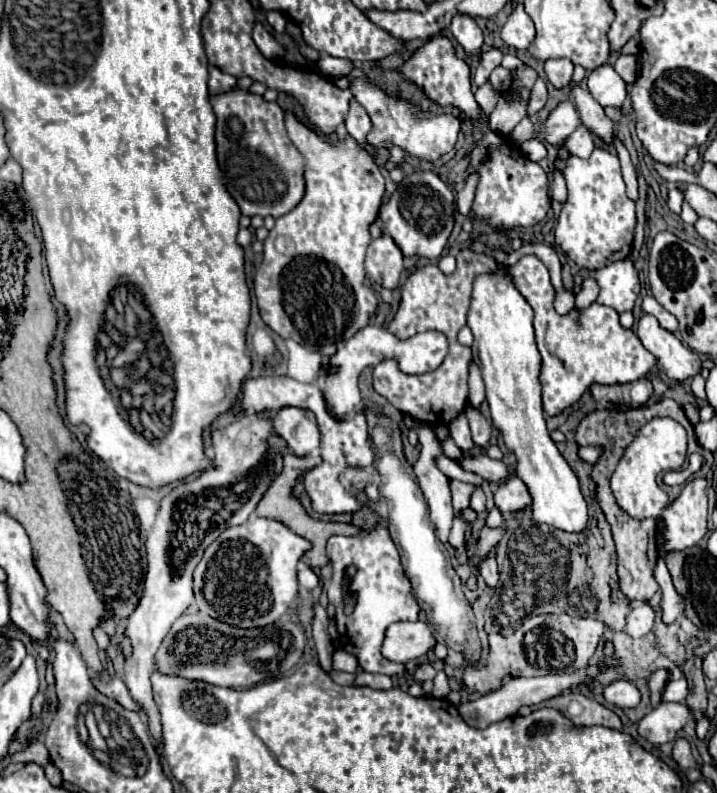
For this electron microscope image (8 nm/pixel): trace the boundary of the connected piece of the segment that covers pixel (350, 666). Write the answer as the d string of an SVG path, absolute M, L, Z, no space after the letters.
M337 650L333 654L333 666L337 670L343 670L343 672L357 672L359 664L357 664L357 658L353 654L347 654L343 650Z

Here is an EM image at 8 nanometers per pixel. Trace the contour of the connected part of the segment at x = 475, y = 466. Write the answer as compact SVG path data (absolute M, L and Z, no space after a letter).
M483 454L467 456L463 462L459 462L459 466L463 470L469 470L469 472L475 472L475 474L483 476L487 482L497 482L497 484L511 476L509 468L501 460L493 460L493 458L483 456Z

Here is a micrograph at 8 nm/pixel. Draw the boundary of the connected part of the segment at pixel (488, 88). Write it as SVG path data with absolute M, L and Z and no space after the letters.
M487 82L487 84L483 84L483 86L475 92L475 100L479 102L479 106L481 106L481 110L485 112L485 116L489 116L489 114L495 110L495 104L497 104L497 92L495 92L495 88Z

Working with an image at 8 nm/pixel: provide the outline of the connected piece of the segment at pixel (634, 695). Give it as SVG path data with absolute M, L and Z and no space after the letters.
M615 681L603 690L603 696L607 702L621 706L621 708L633 708L639 704L639 690L634 685L625 681Z

